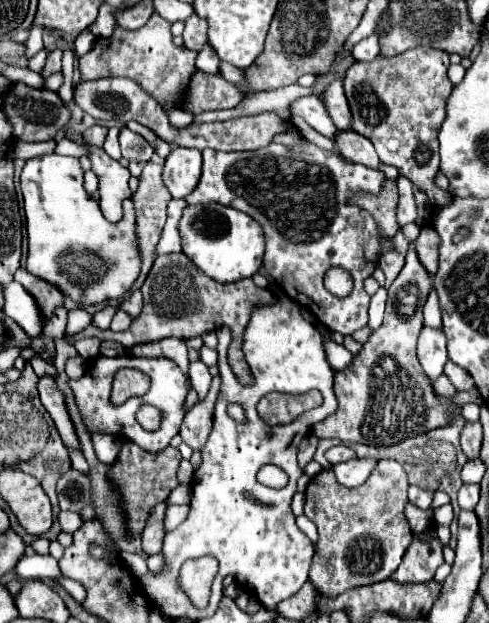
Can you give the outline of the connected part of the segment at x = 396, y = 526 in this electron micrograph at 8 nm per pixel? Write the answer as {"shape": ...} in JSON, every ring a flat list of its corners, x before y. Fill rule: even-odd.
{"shape":[[391,459,379,461,367,483,357,489,339,485,331,467,321,469,311,479,305,491,305,515,317,525,319,543,309,581,319,593,337,597,347,589,379,583,393,575,413,541,407,517,403,517,407,487,407,473]]}

